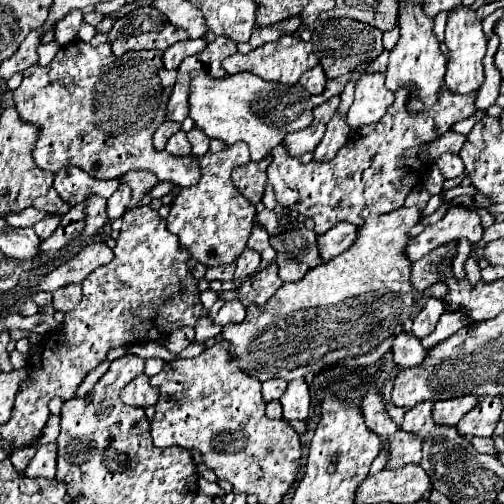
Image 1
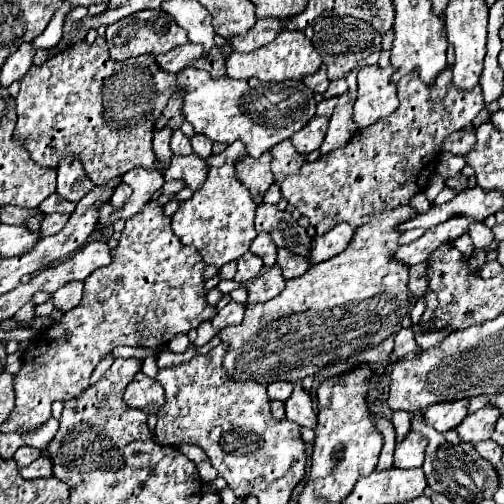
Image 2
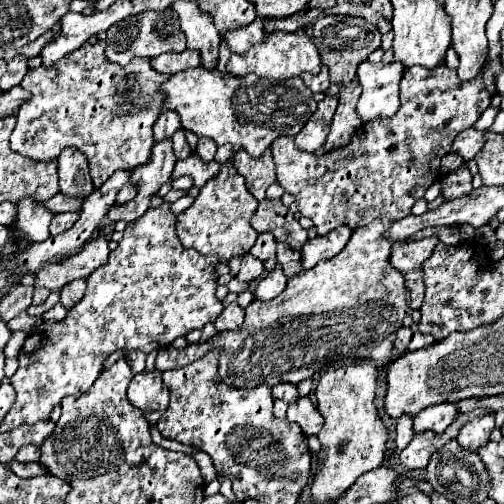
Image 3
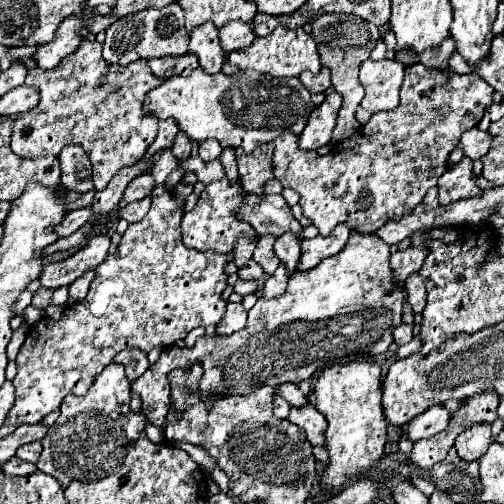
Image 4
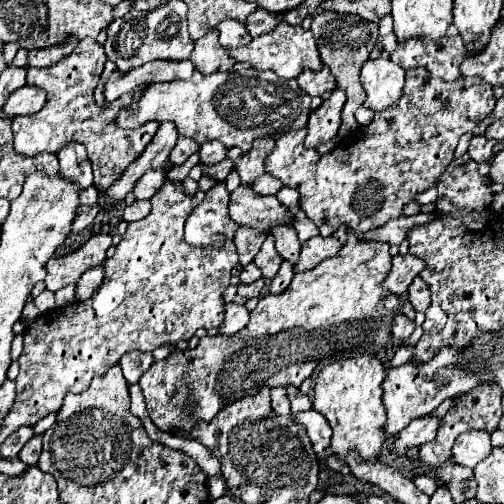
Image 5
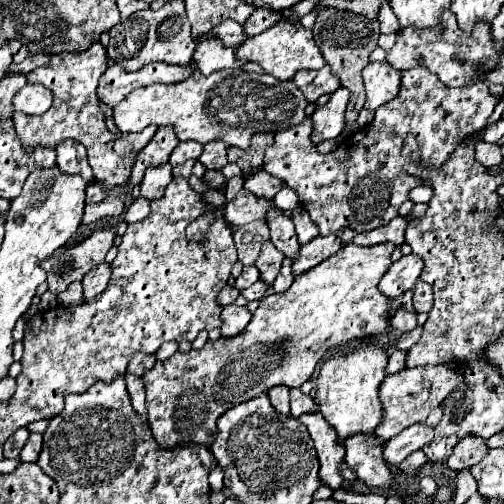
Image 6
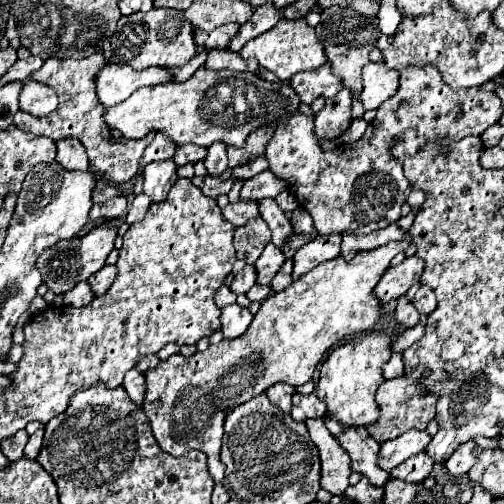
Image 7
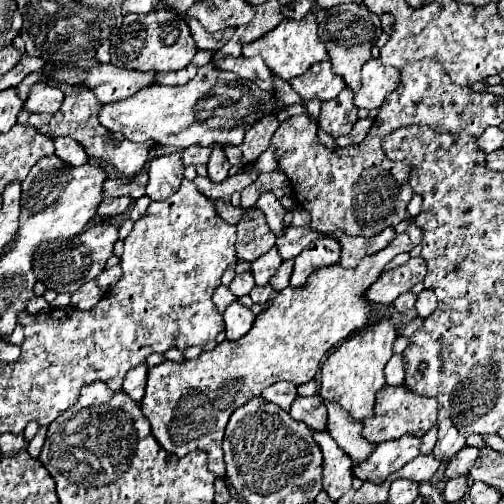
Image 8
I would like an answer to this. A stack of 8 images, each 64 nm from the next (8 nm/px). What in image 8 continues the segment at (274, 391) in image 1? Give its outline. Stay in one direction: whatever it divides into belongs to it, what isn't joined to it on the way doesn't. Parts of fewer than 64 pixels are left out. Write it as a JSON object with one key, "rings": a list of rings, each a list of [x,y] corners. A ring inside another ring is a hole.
{"rings":[[[318,394],[308,396],[308,398],[298,396],[292,402],[290,416],[294,416],[296,420],[302,420],[312,430],[326,430],[326,406]]]}

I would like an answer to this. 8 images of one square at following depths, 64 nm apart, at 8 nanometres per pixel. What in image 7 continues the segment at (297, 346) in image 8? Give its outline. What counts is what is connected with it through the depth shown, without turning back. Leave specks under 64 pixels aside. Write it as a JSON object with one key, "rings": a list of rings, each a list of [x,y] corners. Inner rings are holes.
{"rings":[[[406,234],[404,240],[388,242],[384,248],[356,252],[352,260],[344,260],[342,256],[326,260],[294,280],[286,290],[270,294],[244,336],[236,340],[224,338],[192,356],[174,354],[158,362],[156,368],[146,372],[146,400],[142,406],[158,446],[172,456],[182,456],[188,450],[202,450],[208,456],[210,476],[214,482],[222,482],[226,468],[218,452],[226,414],[262,394],[272,384],[306,384],[312,380],[328,348],[346,336],[350,338],[352,334],[372,330],[382,310],[382,302],[376,300],[374,288],[388,270],[390,260],[408,246],[410,236]]]}

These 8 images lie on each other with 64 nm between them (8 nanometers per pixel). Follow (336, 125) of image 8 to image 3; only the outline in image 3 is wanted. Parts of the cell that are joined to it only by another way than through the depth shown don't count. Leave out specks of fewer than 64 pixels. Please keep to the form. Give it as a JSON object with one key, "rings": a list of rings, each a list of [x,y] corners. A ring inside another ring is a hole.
{"rings":[[[326,96],[322,102],[318,102],[318,110],[312,114],[308,124],[294,136],[296,148],[304,152],[316,152],[318,148],[324,146],[336,104],[338,104],[336,96]]]}

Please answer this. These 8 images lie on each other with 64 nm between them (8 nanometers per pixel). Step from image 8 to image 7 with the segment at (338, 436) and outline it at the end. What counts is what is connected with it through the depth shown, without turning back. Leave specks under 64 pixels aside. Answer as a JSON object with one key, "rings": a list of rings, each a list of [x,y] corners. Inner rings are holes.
{"rings":[[[326,418],[326,426],[338,438],[340,446],[350,454],[352,470],[360,472],[364,478],[370,480],[372,486],[378,488],[388,482],[390,474],[378,466],[380,442],[372,440],[366,428],[344,428],[334,418]]]}

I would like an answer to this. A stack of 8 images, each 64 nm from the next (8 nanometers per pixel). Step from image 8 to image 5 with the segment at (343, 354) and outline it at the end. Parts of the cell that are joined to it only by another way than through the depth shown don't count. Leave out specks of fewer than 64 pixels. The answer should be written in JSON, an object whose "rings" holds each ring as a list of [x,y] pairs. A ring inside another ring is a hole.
{"rings":[[[356,354],[352,358],[338,358],[326,364],[314,386],[314,410],[318,410],[332,426],[332,452],[340,462],[346,462],[354,450],[362,460],[378,458],[386,432],[386,410],[382,406],[382,380],[386,372],[382,362],[372,354]]]}

